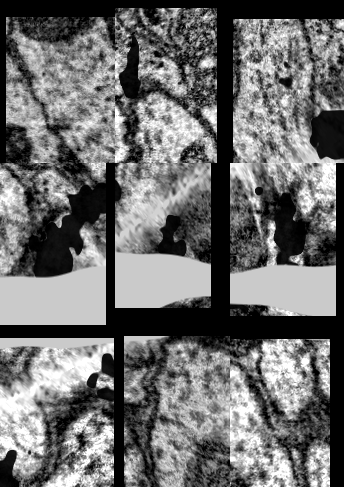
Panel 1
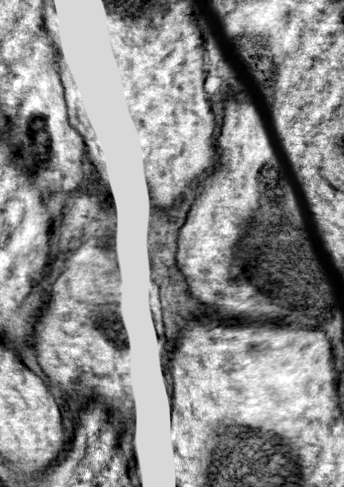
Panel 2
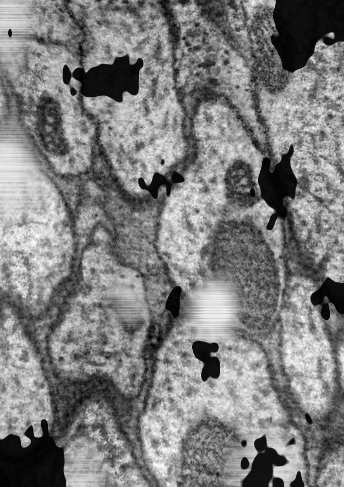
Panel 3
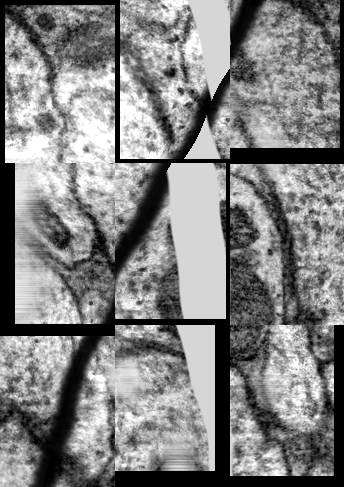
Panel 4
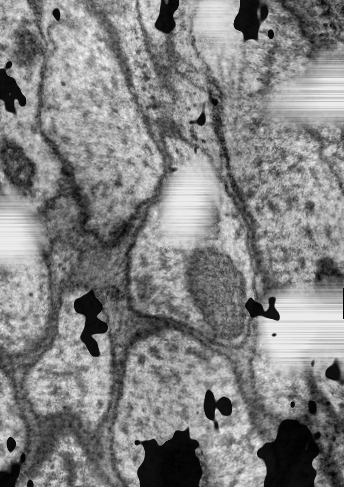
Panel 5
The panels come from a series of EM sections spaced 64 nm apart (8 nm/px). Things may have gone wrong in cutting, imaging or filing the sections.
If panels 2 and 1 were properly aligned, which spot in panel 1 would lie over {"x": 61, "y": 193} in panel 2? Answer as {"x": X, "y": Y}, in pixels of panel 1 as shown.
{"x": 31, "y": 172}

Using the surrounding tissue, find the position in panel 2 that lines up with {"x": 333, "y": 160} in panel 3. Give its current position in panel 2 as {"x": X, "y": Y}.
{"x": 321, "y": 176}

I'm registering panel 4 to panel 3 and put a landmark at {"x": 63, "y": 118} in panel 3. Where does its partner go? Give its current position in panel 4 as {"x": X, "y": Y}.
{"x": 55, "y": 204}

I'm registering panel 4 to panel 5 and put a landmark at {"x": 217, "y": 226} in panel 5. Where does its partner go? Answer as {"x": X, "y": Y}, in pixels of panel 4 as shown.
{"x": 248, "y": 248}

